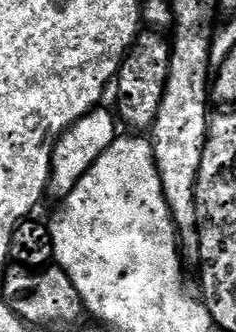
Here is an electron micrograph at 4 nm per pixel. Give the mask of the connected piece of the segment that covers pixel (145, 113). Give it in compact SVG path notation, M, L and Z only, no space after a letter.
M144 29L136 36L114 80L117 107L115 110L118 112L119 122L123 126L124 123L128 126L125 128L136 133L144 133L156 124L166 81L170 77L171 56L172 49L169 40L161 32L155 29Z

